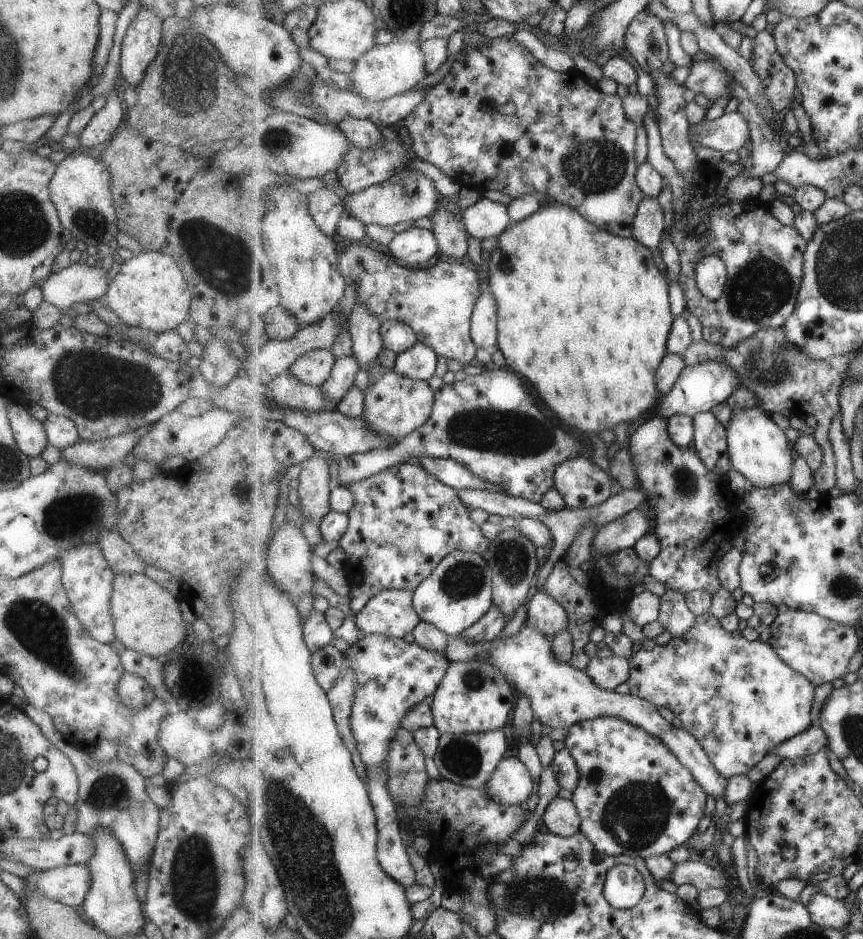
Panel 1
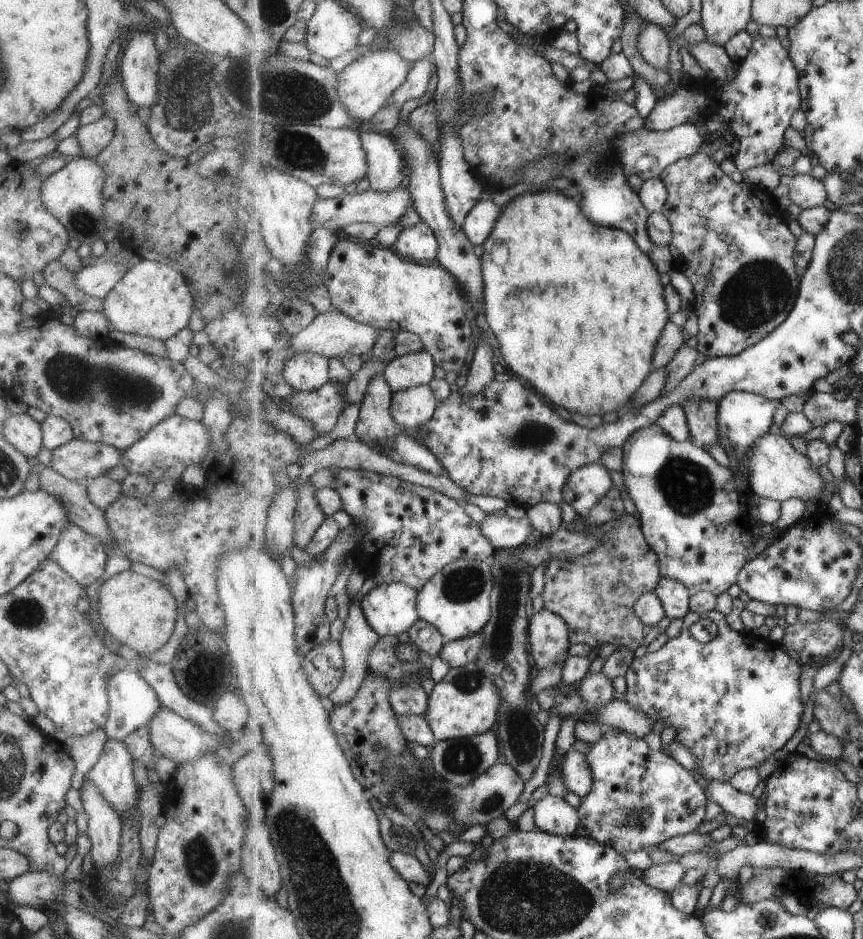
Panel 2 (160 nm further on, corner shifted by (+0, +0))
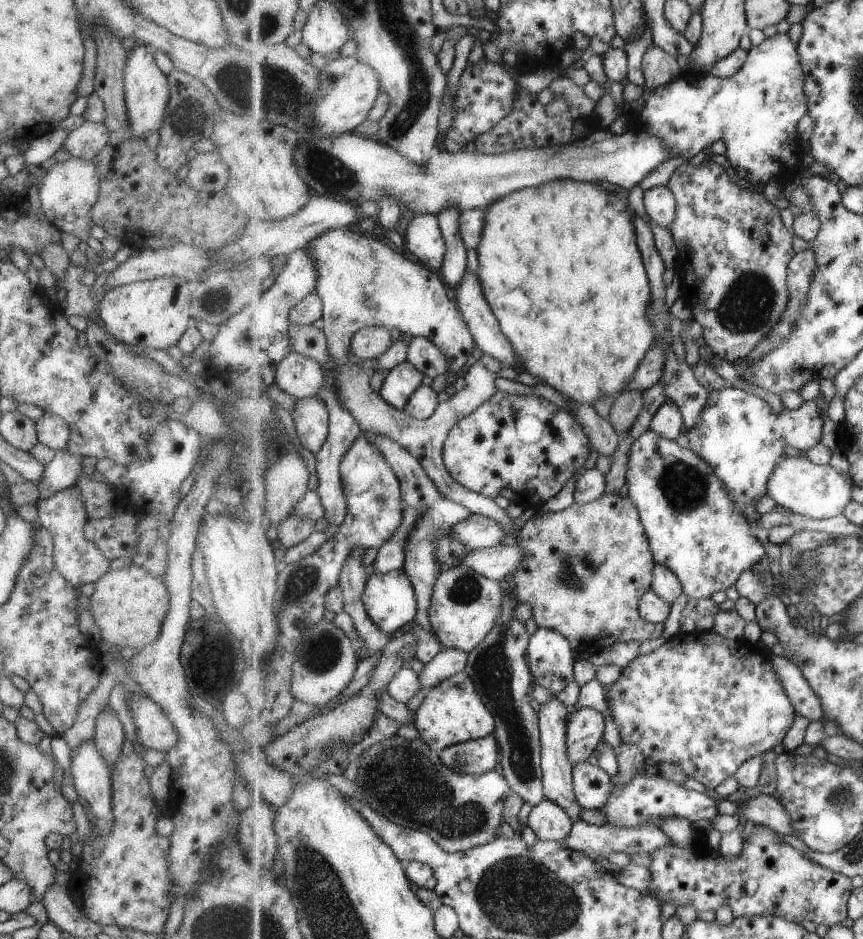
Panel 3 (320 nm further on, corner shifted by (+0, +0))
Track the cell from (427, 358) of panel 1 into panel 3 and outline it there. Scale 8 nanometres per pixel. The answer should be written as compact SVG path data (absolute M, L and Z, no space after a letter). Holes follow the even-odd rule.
M407 360L390 370L379 393L389 404L403 411L421 382L423 372Z

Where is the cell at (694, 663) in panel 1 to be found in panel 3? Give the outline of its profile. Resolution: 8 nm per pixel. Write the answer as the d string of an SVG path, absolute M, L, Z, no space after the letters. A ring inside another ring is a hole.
M713 628L707 631L695 631L689 634L676 634L671 639L663 643L658 649L646 655L638 655L623 668L621 668L620 677L610 685L606 685L606 696L608 697L610 710L616 726L619 728L621 742L635 744L640 749L645 758L653 758L656 767L661 762L669 762L682 770L685 775L702 783L707 789L719 786L727 776L735 775L743 766L743 763L754 756L765 754L768 750L775 748L779 742L784 742L787 732L795 722L797 712L794 702L787 694L785 685L780 676L775 672L774 665L770 661L771 653L763 652L755 647L752 642L728 639L719 634Z

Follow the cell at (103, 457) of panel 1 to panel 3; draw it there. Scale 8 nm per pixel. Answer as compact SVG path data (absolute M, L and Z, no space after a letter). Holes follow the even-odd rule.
M67 450L56 451L36 482L39 498L45 499L53 493L73 486L74 478L82 474L80 459L81 456L72 455Z

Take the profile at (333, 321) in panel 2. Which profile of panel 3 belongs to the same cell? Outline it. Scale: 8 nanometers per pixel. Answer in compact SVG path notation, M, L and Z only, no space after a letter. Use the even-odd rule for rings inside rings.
M365 327L354 336L350 348L359 358L378 359L393 343L388 328Z

